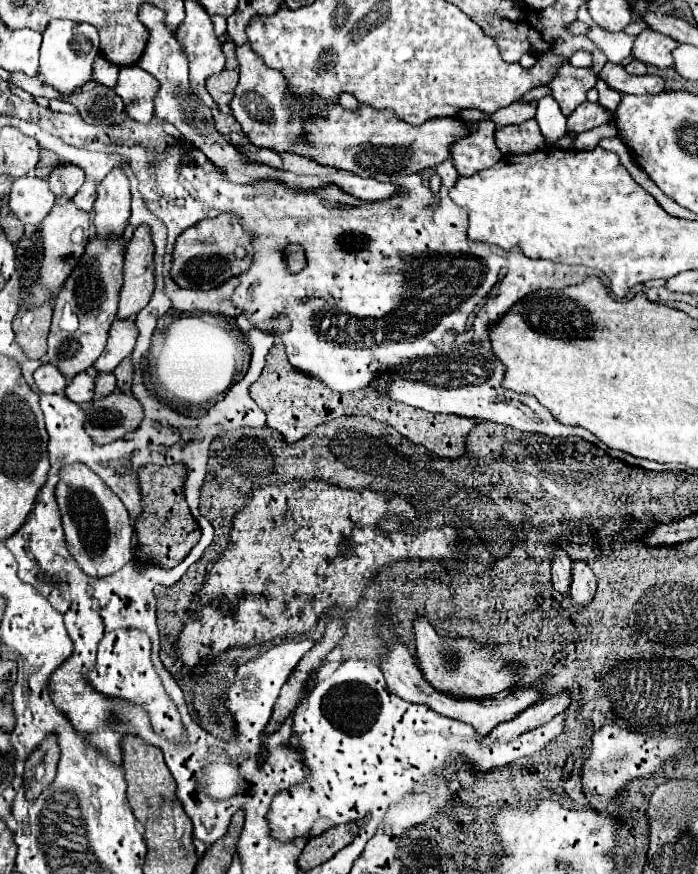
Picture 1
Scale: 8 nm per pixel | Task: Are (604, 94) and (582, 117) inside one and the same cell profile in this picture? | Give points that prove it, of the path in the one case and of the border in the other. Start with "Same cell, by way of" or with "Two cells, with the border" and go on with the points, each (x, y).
Two cells, with the border (598, 102), (602, 107), (604, 107), (604, 109), (606, 109), (606, 111), (610, 112), (611, 122)

